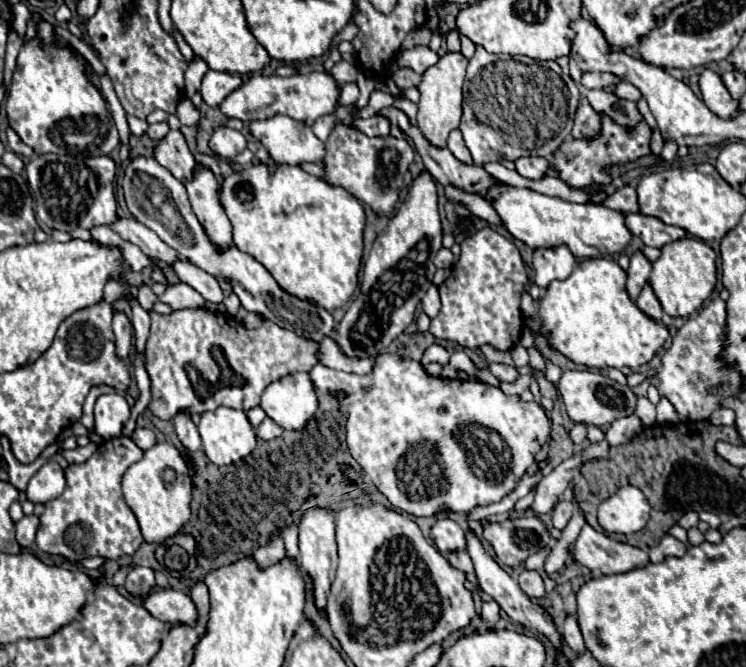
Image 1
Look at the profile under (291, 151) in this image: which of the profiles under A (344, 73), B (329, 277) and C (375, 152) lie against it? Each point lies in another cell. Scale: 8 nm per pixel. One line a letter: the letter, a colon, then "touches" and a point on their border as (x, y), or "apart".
A: apart
B: touches (287, 164)
C: touches (324, 153)

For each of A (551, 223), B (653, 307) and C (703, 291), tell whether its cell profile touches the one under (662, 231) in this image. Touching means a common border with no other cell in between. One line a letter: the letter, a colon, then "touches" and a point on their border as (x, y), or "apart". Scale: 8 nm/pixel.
A: touches (625, 224)
B: apart
C: touches (673, 241)

